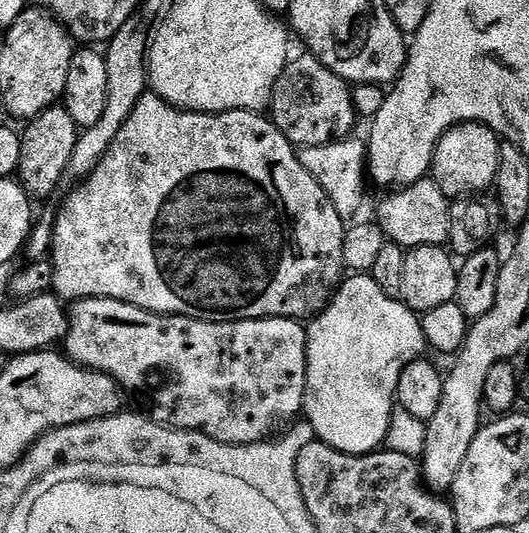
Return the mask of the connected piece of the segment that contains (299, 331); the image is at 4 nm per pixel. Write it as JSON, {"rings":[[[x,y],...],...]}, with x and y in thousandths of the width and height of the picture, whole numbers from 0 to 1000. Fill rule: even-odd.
{"rings":[[[164,557],[159,565],[138,567],[129,580],[129,608],[121,634],[123,668],[142,685],[174,692],[181,700],[195,700],[212,709],[240,739],[255,737],[261,752],[270,760],[297,797],[310,797],[325,805],[378,809],[389,820],[414,827],[425,835],[486,835],[512,818],[510,811],[531,790],[556,782],[573,773],[578,756],[578,617],[554,595],[501,595],[474,602],[380,602],[361,595],[331,595],[304,587],[282,587],[255,572],[221,565],[210,557]]]}

